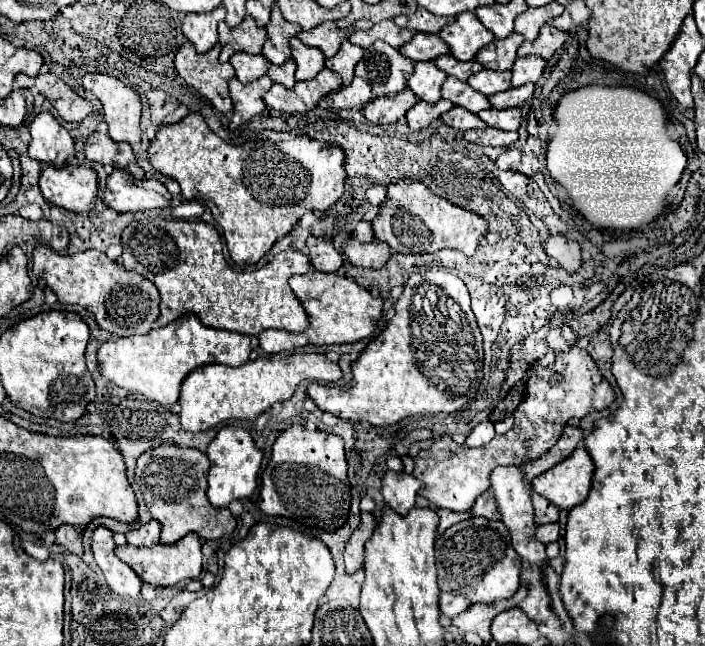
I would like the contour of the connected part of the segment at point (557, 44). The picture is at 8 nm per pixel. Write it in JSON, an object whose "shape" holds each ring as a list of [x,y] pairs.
{"shape":[[[546,24],[534,42],[524,42],[524,46],[518,48],[518,56],[540,56],[544,60],[550,60],[564,46],[566,40],[568,32],[556,30],[554,26]]]}

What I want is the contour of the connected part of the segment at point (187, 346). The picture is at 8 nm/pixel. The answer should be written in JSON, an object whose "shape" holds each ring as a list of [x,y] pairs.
{"shape":[[[184,314],[176,322],[178,324],[150,330],[146,336],[136,334],[104,342],[98,348],[100,374],[120,388],[140,392],[164,406],[174,406],[180,398],[180,386],[192,370],[206,364],[242,366],[244,362],[248,362],[248,356],[252,352],[248,336],[208,328],[198,320],[196,314]]]}

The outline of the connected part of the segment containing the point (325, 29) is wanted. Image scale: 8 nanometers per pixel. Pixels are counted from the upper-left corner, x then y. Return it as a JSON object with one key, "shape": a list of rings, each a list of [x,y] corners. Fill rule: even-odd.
{"shape":[[[324,22],[322,26],[316,26],[314,30],[300,32],[298,38],[306,46],[322,50],[326,58],[332,58],[340,50],[340,44],[348,38],[348,28],[342,30],[336,26],[336,22]]]}

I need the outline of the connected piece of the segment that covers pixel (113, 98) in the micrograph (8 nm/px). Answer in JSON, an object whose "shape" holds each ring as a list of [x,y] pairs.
{"shape":[[[86,74],[84,76],[84,88],[90,90],[100,102],[104,110],[104,122],[108,124],[108,134],[114,142],[128,142],[128,144],[138,144],[140,142],[140,114],[142,114],[142,104],[140,96],[122,84],[120,80],[108,76],[108,74]]]}

